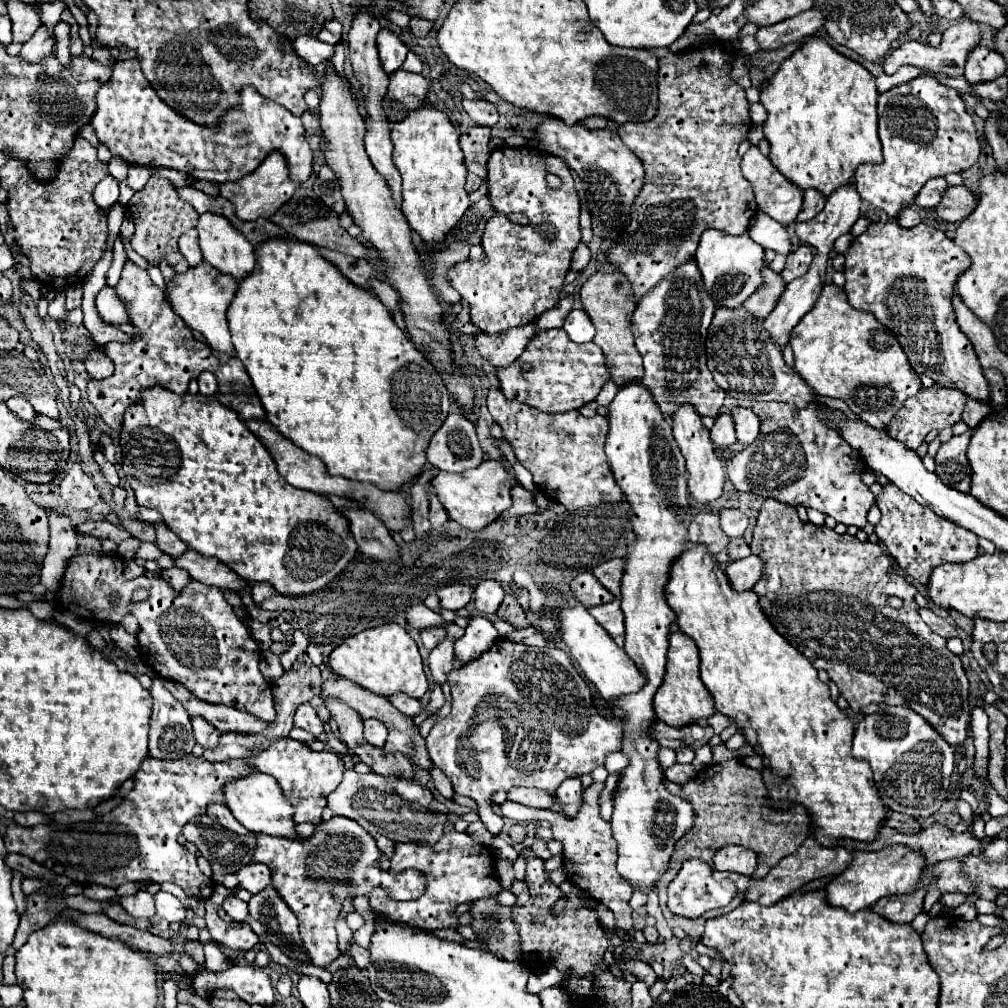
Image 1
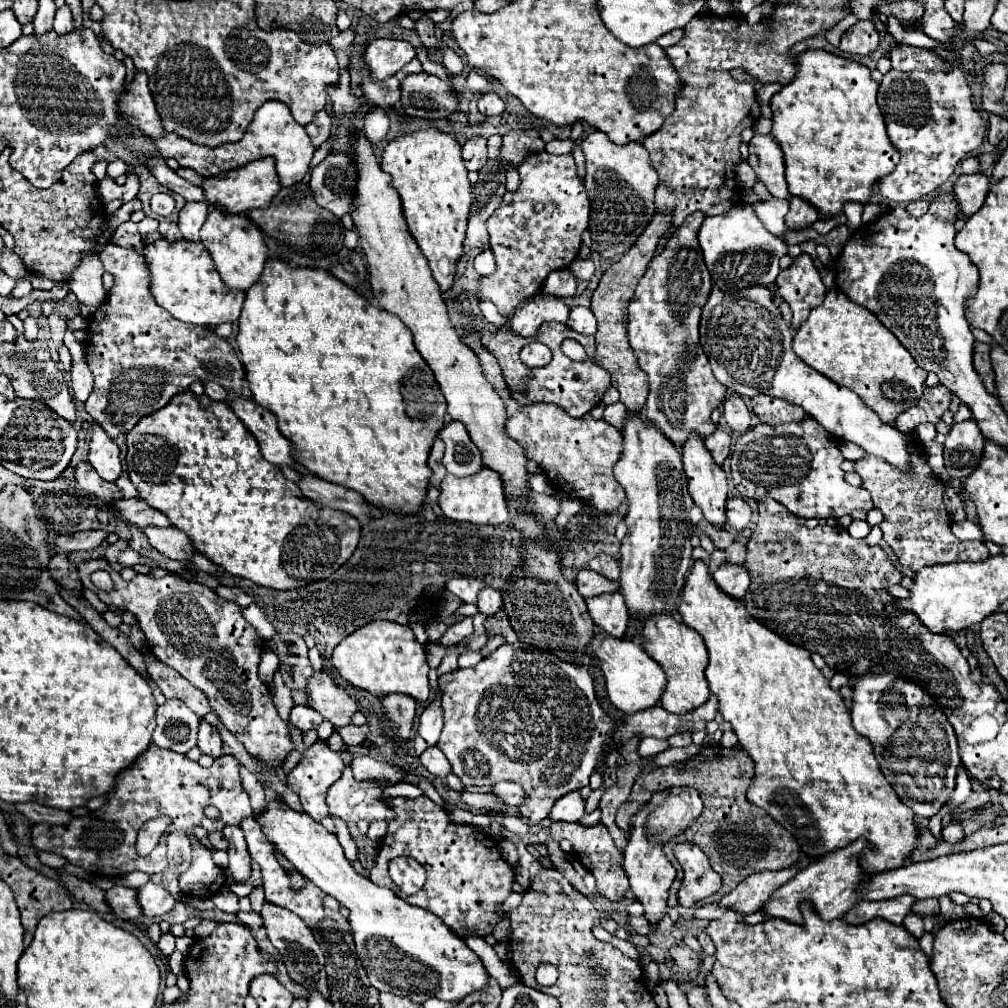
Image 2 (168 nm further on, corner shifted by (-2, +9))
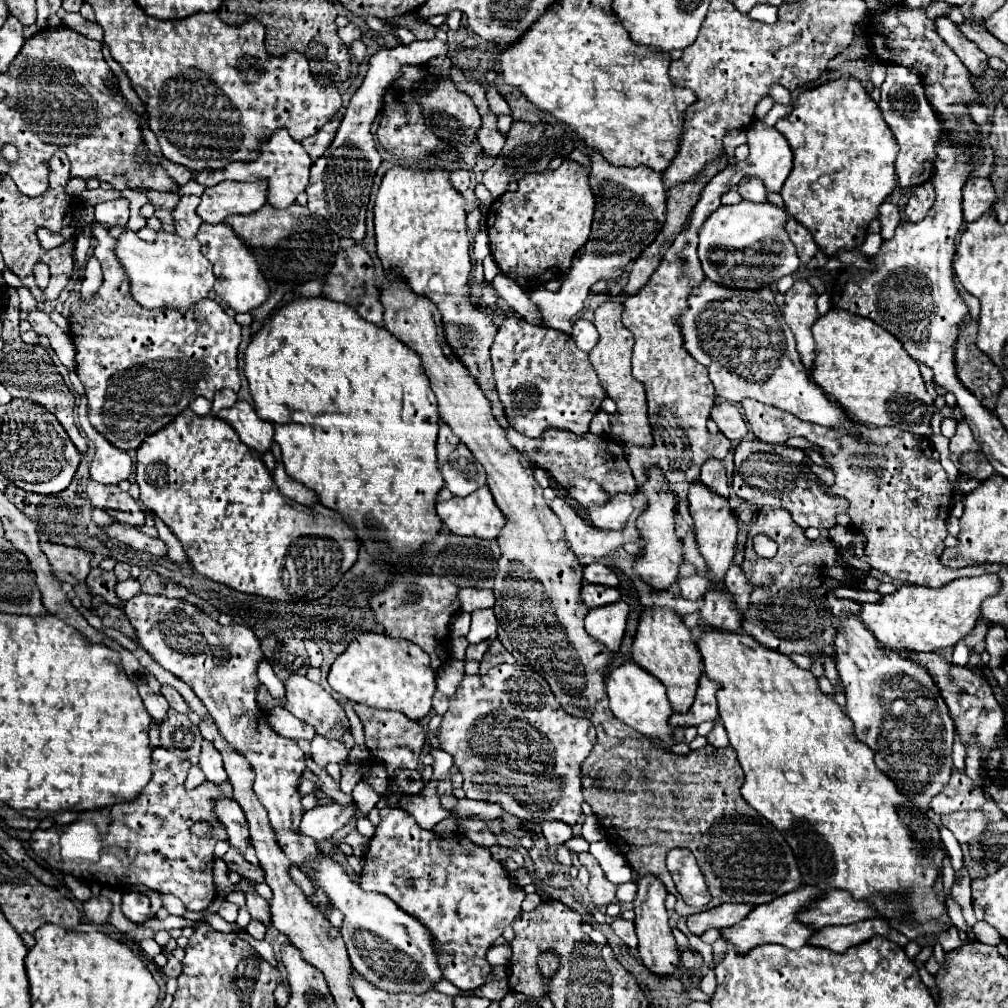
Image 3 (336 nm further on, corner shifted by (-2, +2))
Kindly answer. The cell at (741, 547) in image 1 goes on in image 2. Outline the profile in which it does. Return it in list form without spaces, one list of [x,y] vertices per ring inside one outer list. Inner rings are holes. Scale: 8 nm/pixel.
[[[732,541],[732,545],[726,549],[726,561],[728,563],[744,563],[746,561],[746,545],[740,541]]]

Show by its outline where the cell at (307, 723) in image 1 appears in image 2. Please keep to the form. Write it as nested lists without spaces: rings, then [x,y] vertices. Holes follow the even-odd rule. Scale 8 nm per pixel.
[[[294,705],[292,713],[290,713],[290,721],[298,729],[316,729],[322,723],[322,719],[324,717],[308,705]]]

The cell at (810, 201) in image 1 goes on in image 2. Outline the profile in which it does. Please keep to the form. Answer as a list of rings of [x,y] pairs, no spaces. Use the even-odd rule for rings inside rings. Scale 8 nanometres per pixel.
[[[800,197],[790,199],[790,211],[786,215],[786,223],[790,227],[794,227],[794,229],[806,227],[806,225],[814,223],[816,219],[820,219],[820,213],[816,207],[812,207],[808,201],[804,201]]]

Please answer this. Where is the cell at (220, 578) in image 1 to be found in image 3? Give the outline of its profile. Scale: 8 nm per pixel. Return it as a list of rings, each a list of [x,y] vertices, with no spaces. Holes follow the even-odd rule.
[[[110,524],[110,526],[102,526],[102,532],[114,540],[118,540],[120,544],[130,546],[132,550],[140,550],[140,552],[148,552],[154,556],[166,556],[166,546],[160,538],[150,538],[144,532],[140,532],[134,526],[128,524]]]

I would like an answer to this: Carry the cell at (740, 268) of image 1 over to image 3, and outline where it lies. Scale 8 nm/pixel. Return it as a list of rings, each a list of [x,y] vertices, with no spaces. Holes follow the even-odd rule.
[[[740,200],[738,204],[720,206],[700,226],[698,256],[704,274],[720,284],[738,290],[758,290],[762,286],[774,286],[782,276],[796,272],[798,256],[792,240],[786,232],[788,214],[772,202]]]

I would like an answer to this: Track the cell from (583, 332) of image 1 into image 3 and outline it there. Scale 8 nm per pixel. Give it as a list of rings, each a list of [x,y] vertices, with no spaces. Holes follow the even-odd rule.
[[[578,320],[578,322],[574,322],[572,338],[574,338],[574,342],[576,342],[576,346],[580,350],[590,352],[598,344],[598,330],[596,330],[596,326],[592,322]]]

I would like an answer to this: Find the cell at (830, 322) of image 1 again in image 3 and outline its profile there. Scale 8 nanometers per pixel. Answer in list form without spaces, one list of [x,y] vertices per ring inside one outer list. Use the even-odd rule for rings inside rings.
[[[830,310],[814,326],[816,362],[810,378],[858,422],[896,426],[914,436],[928,436],[934,400],[926,392],[918,364],[882,326],[846,310]]]

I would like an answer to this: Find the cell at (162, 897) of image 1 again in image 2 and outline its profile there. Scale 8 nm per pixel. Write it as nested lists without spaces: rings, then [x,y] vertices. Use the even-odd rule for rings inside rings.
[[[146,883],[144,887],[138,889],[138,901],[142,905],[144,915],[148,917],[164,915],[172,911],[172,907],[176,905],[176,899],[164,887],[154,885],[154,883]]]

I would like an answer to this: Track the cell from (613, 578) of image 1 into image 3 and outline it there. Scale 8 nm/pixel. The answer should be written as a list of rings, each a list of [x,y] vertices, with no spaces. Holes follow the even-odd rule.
[[[592,562],[588,566],[584,566],[584,578],[590,584],[602,584],[602,586],[618,586],[618,576],[604,564],[600,562]]]

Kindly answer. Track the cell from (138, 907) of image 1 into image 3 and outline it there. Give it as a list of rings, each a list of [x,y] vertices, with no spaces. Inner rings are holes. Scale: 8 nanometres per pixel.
[[[92,896],[84,902],[84,914],[94,924],[106,924],[106,918],[108,918],[110,910],[112,910],[112,902],[104,896],[98,896],[98,898]]]

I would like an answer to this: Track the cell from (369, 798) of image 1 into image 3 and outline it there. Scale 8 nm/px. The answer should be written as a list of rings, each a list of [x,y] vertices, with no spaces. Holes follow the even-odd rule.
[[[314,806],[308,810],[298,826],[298,834],[310,836],[312,840],[320,842],[326,838],[332,838],[336,830],[340,830],[356,812],[356,806]]]

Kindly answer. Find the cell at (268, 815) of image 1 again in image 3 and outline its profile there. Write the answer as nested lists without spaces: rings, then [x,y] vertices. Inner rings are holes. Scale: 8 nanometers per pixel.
[[[328,856],[320,858],[312,876],[314,884],[324,888],[334,908],[344,914],[340,932],[354,970],[358,970],[368,982],[374,982],[374,986],[390,990],[392,994],[424,994],[426,990],[434,988],[434,982],[442,978],[442,970],[438,966],[438,956],[434,954],[434,940],[430,938],[430,932],[426,932],[426,926],[422,926],[404,910],[398,910],[390,898],[374,892],[364,892],[350,880],[342,866],[332,862]]]

